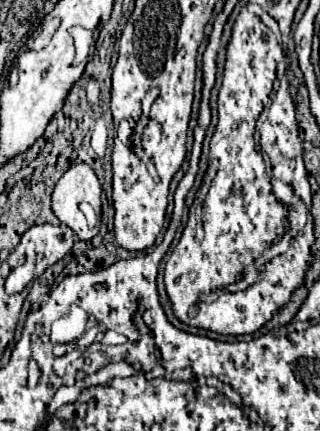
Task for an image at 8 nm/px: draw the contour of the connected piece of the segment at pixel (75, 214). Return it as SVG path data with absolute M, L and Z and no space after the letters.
M80 162L70 166L70 170L66 170L56 182L52 192L52 210L60 222L76 232L80 240L92 240L98 234L98 228L96 232L88 228L86 216L82 214L78 204L90 202L96 210L100 210L100 196L102 188L98 176L88 164Z

